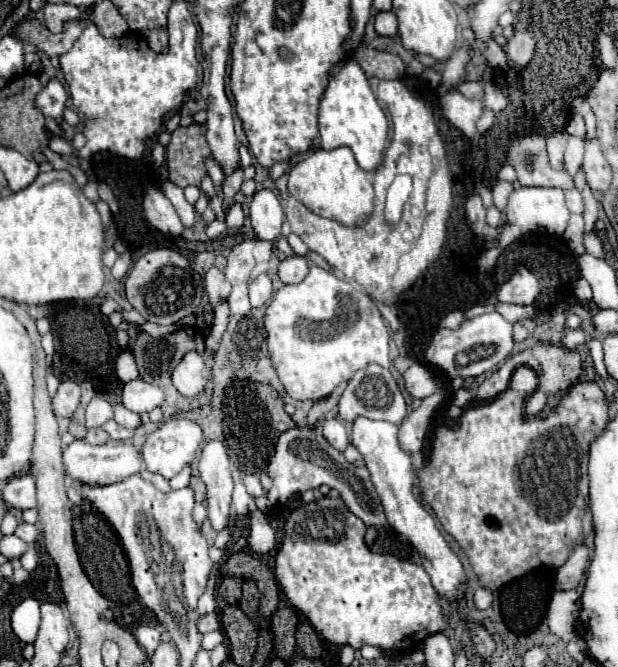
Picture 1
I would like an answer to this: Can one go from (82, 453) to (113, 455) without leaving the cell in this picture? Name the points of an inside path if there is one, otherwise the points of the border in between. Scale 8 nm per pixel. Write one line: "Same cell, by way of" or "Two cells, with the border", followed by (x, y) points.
Same cell, by way of (109, 450)

